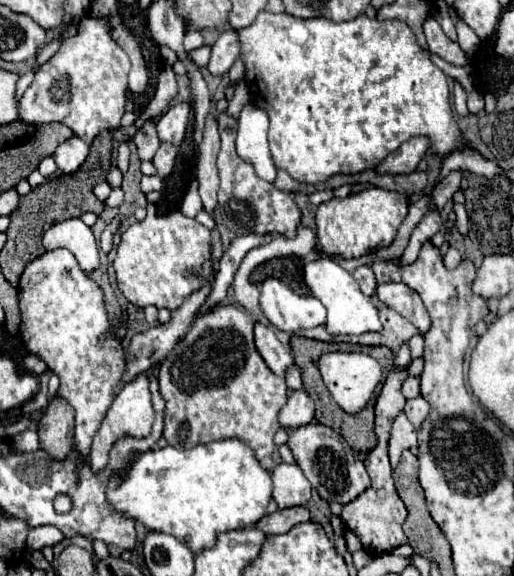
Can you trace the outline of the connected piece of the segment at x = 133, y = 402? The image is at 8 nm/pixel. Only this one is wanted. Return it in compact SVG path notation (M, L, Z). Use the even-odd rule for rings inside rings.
M140 375L136 377L136 381L124 385L120 389L120 393L114 397L114 403L112 407L108 409L94 441L92 441L92 449L90 449L90 469L94 473L102 471L106 465L108 465L108 453L112 449L112 445L122 439L122 437L148 437L150 431L152 431L152 423L154 423L154 409L152 409L152 401L150 401L150 391L148 391L148 377L146 375Z

